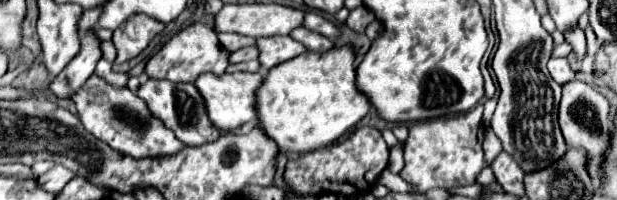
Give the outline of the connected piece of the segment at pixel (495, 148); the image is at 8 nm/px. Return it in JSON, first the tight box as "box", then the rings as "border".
{"box":[482,127,502,164],"border":[[[486,127],[485,132],[488,133],[485,133],[482,143],[484,158],[489,164],[491,164],[502,151],[502,145],[500,140],[489,127]]]}

